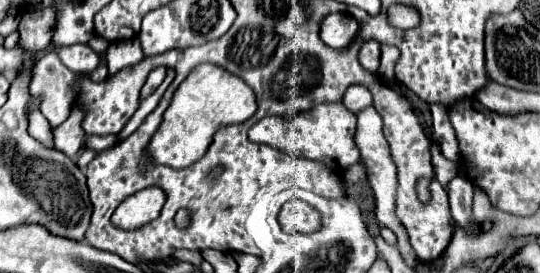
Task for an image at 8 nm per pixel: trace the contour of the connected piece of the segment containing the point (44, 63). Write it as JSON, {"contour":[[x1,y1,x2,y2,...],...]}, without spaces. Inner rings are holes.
{"contour":[[56,55,42,57,32,69,28,91,34,99,40,99,40,111,50,125,60,125,70,115,72,107,72,81,74,71,66,69]]}

